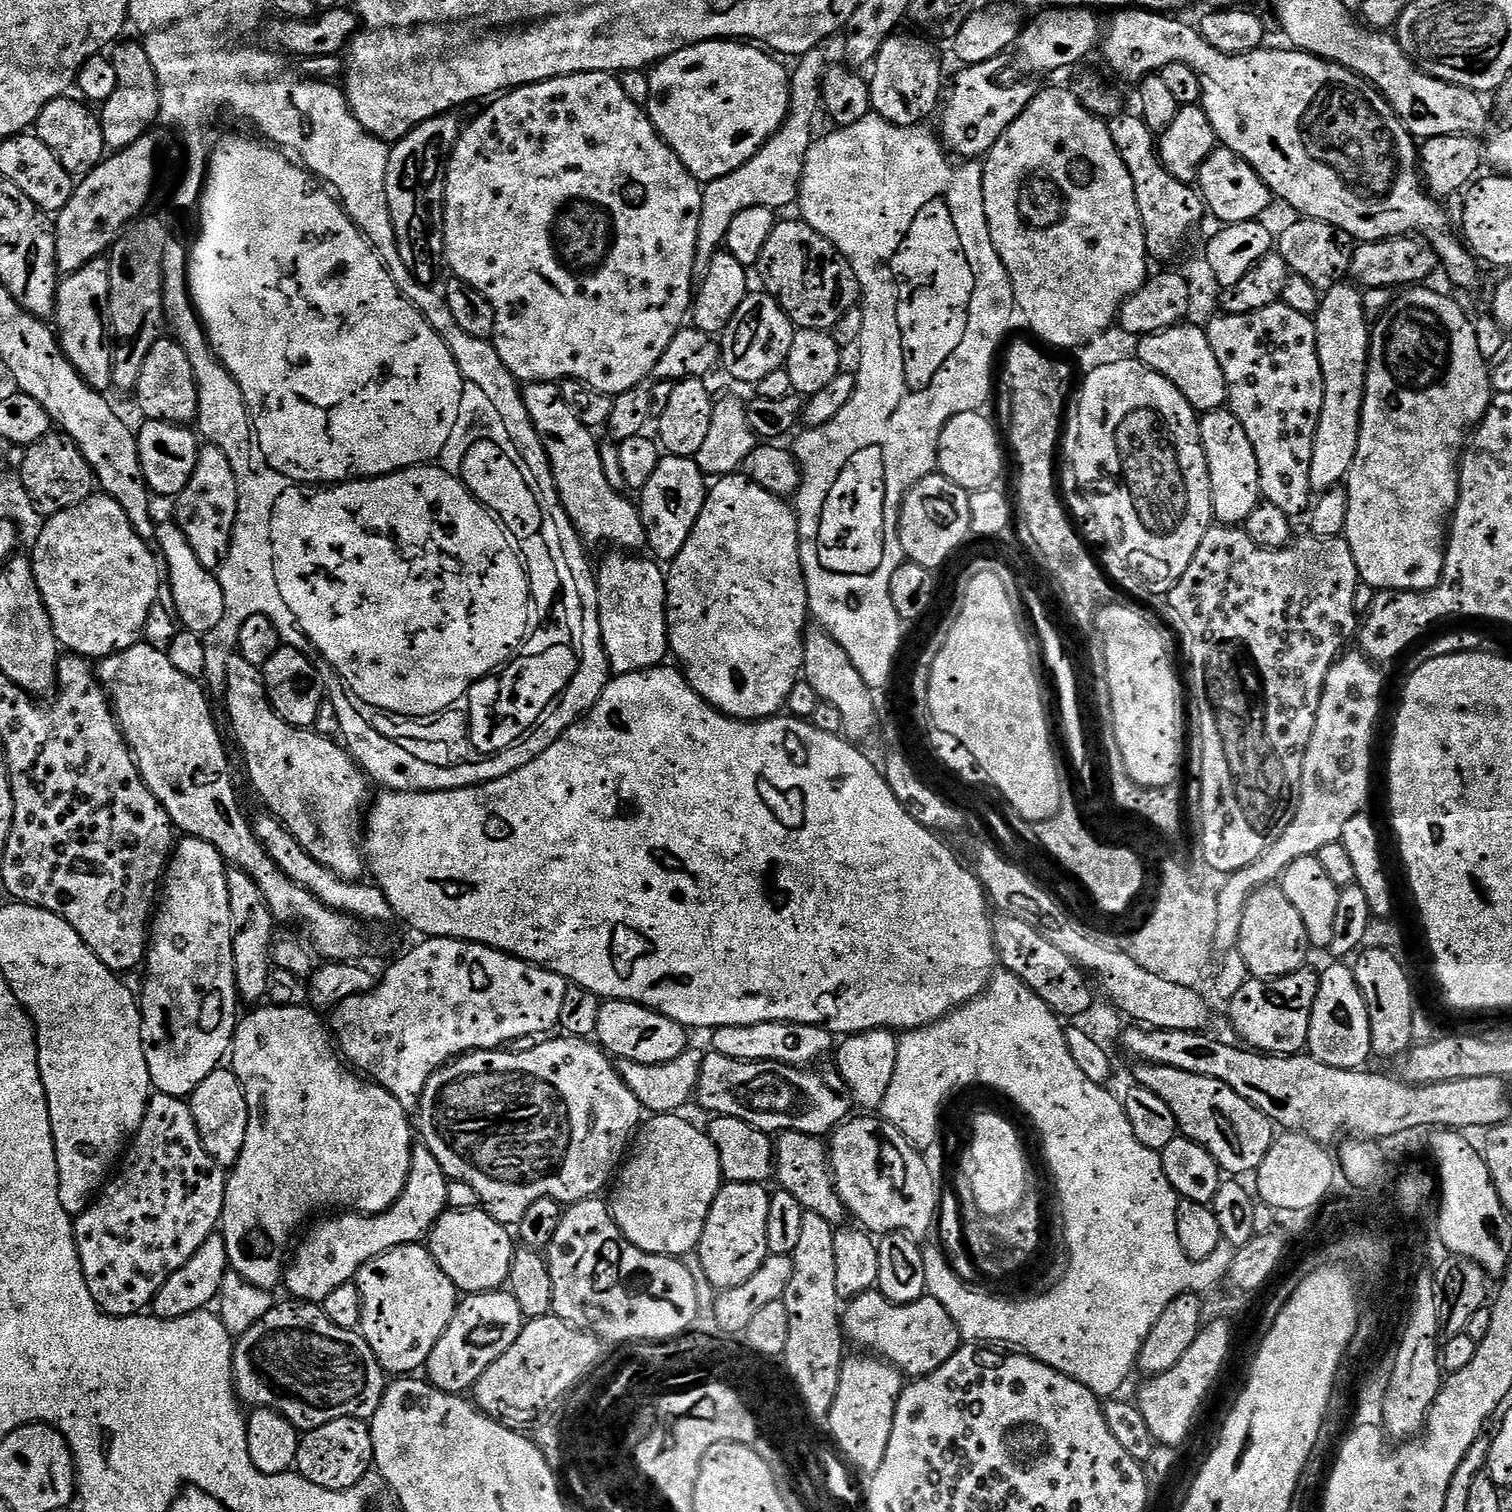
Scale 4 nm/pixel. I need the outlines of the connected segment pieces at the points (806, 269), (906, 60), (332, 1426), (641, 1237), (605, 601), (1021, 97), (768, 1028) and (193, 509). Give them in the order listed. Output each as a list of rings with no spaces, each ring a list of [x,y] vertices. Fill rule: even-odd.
[[[781,219],[776,229],[770,234],[766,246],[760,255],[758,273],[763,291],[767,292],[782,306],[784,313],[792,320],[797,329],[818,330],[828,332],[835,328],[840,319],[852,308],[861,303],[862,293],[860,283],[854,270],[846,262],[846,258],[832,245],[825,236],[818,234],[803,219]]]
[[[893,33],[892,37],[883,43],[882,50],[872,63],[874,72],[872,76],[870,75],[869,88],[872,109],[878,116],[899,128],[913,128],[925,123],[924,120],[941,103],[944,92],[944,89],[942,90],[942,62],[935,49],[937,47],[931,41],[913,33],[910,33],[911,35],[902,33]]]
[[[338,1418],[301,1435],[296,1468],[305,1480],[314,1482],[314,1486],[345,1492],[373,1471],[373,1454],[371,1427],[362,1420]]]
[[[653,1115],[649,1119],[652,1121],[635,1133],[634,1147],[611,1189],[612,1217],[622,1234],[634,1246],[655,1256],[684,1258],[691,1248],[693,1251],[699,1245],[710,1206],[722,1187],[720,1159],[714,1142],[703,1127],[695,1128],[682,1117]]]
[[[624,550],[609,551],[609,556],[601,562],[595,573],[598,594],[598,614],[602,626],[602,642],[608,655],[609,669],[615,675],[625,676],[631,672],[644,672],[665,663],[664,655],[669,655],[668,647],[668,582],[666,572],[655,559],[639,560],[639,555]]]
[[[985,65],[964,66],[959,70],[961,72],[952,84],[952,93],[947,93],[942,108],[944,117],[940,120],[938,136],[953,157],[984,158],[994,142],[998,142],[1005,130],[1023,114],[1034,97],[1034,90],[1028,84],[1003,84],[1000,80],[988,80],[989,69]]]
[[[785,1020],[778,1022],[758,1022],[750,1026],[722,1026],[711,1029],[711,1051],[722,1054],[726,1058],[734,1058],[738,1062],[778,1062],[792,1064],[795,1068],[808,1068],[815,1060],[831,1053],[834,1048],[833,1033],[817,1024],[787,1024]]]
[[[205,443],[201,447],[194,474],[190,476],[186,490],[182,490],[180,495],[175,497],[174,504],[176,504],[174,522],[182,530],[182,534],[186,534],[186,542],[190,542],[190,550],[194,550],[198,562],[202,562],[206,570],[216,572],[230,554],[234,522],[238,518],[238,478],[234,478],[234,466],[230,466],[230,458],[226,458],[226,454],[218,450],[218,446]]]

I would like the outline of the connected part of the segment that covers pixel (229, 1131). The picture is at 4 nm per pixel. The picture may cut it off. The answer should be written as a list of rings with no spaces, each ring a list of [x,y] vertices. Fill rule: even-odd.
[[[227,1067],[215,1068],[192,1091],[190,1107],[194,1114],[194,1122],[198,1126],[198,1134],[206,1146],[206,1150],[221,1166],[235,1164],[242,1154],[242,1146],[246,1142],[246,1126],[248,1125],[246,1094],[242,1090],[240,1079]]]

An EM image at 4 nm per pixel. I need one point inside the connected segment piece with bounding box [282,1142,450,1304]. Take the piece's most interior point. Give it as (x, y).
(332, 1254)

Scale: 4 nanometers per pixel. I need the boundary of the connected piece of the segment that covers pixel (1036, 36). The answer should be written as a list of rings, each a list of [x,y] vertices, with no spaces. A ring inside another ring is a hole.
[[[1048,10],[1037,24],[1032,24],[1019,37],[1018,49],[1024,64],[1032,72],[1064,72],[1080,64],[1102,40],[1100,20],[1092,10]]]

